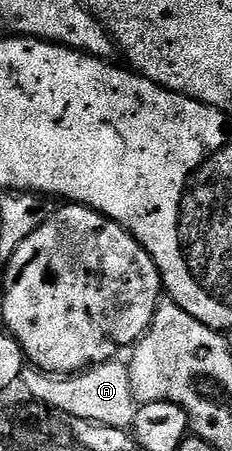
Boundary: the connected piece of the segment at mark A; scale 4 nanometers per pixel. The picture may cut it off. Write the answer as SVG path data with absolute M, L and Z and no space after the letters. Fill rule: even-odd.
M119 360L104 362L76 375L48 376L26 366L18 381L32 401L44 404L48 409L59 410L64 417L75 417L105 427L130 429L137 411L137 402L130 388L128 365Z

